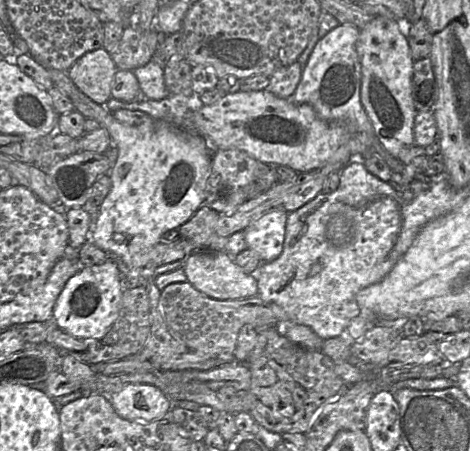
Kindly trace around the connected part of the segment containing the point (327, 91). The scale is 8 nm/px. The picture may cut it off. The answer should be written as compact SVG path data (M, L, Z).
M339 24L319 39L289 100L295 104L309 104L326 122L345 124L356 133L369 133L372 125L360 98L361 65L356 51L359 33L360 29L353 24Z

